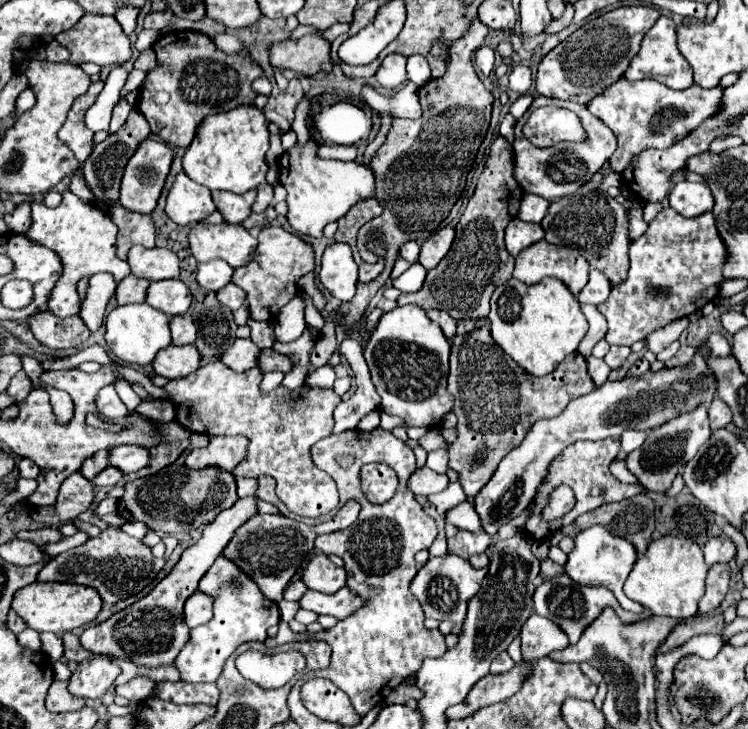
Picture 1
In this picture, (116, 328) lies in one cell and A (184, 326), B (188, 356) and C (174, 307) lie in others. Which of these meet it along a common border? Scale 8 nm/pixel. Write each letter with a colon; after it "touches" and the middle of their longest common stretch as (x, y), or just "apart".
A: touches (170, 330)
B: touches (158, 353)
C: touches (157, 309)

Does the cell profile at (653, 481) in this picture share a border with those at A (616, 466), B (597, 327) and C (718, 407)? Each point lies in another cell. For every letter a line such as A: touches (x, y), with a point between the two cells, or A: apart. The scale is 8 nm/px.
A: touches (630, 472)
B: apart
C: touches (708, 420)

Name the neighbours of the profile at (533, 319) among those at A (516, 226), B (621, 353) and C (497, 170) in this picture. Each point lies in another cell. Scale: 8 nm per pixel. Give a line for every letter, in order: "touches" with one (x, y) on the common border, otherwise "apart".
A: apart
B: apart
C: touches (493, 293)

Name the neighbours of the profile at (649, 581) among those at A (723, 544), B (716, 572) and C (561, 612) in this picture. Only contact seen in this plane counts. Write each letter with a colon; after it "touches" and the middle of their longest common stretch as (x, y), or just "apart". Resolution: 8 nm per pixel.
A: touches (704, 558)
B: touches (704, 591)
C: touches (648, 611)

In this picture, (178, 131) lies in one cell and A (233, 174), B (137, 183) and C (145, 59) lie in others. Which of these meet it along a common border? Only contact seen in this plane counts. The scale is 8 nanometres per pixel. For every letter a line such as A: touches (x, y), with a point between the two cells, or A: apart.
A: touches (216, 114)
B: touches (168, 144)
C: touches (155, 60)

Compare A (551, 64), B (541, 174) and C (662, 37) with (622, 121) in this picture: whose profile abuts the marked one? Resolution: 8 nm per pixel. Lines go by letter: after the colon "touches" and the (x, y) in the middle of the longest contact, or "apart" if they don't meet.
A: touches (604, 90)
B: touches (608, 127)
C: touches (659, 82)

